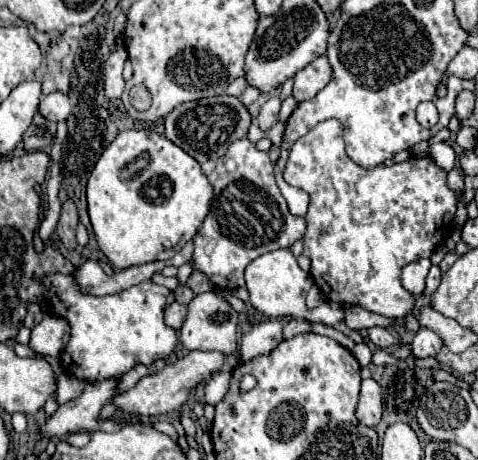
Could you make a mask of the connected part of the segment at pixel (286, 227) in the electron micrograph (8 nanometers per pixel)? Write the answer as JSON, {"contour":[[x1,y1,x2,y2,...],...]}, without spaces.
{"contour":[[248,137,234,141,228,153,218,159,216,169,208,177,214,187,210,213,194,237,194,269,208,275,208,279,222,291,246,287,244,269,246,265,274,249,292,247,294,241,302,239,306,221,292,217,284,197,278,191,272,161,266,151,258,151]]}

